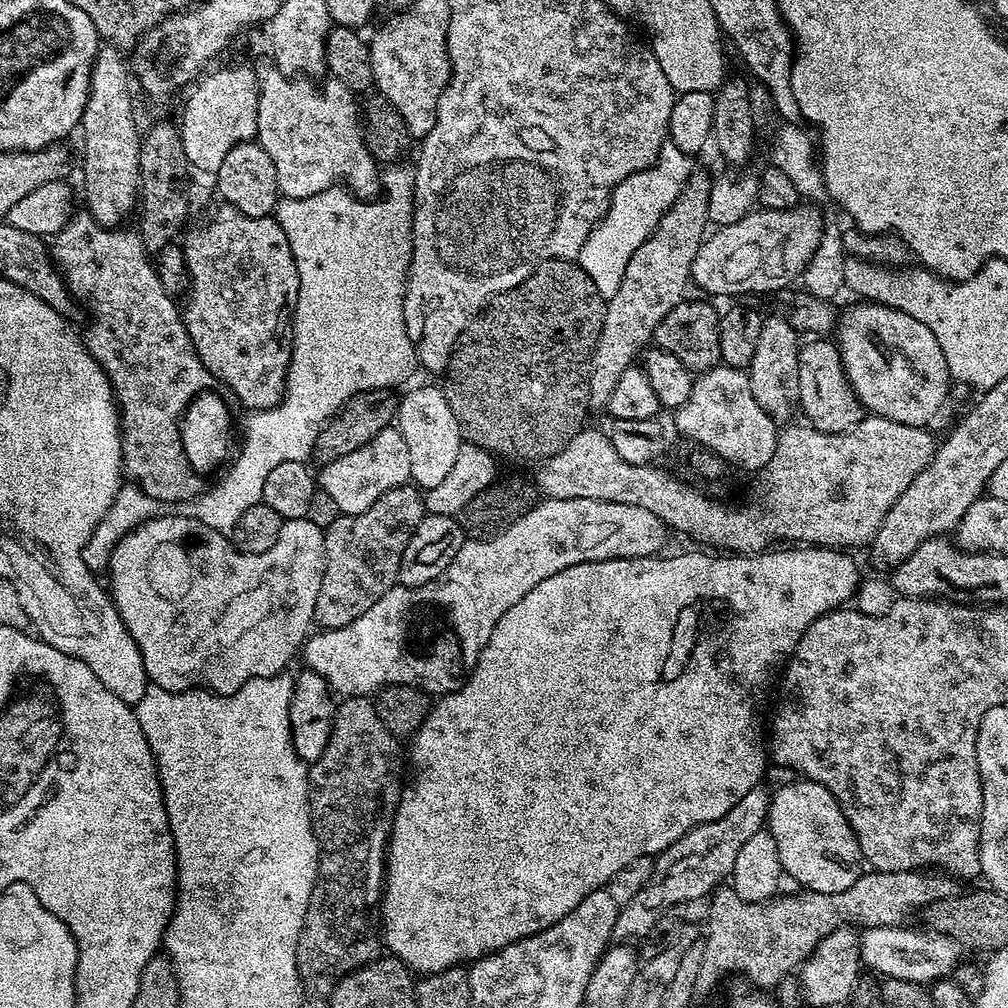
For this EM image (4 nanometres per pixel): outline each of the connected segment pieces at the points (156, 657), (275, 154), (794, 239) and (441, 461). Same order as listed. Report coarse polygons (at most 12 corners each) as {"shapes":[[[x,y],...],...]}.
{"shapes":[[[193,516],[114,546],[110,595],[171,692],[281,675],[325,536],[262,554]],[[259,77],[255,139],[281,197],[379,197],[357,93]],[[816,206],[753,210],[701,244],[709,297],[773,294],[818,250]],[[443,387],[412,388],[396,419],[411,483],[438,486],[460,427]]]}

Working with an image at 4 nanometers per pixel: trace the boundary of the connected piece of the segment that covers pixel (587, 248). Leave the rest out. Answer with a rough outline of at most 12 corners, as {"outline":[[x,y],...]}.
{"outline":[[665,143],[653,167],[612,190],[578,257],[601,296],[694,173]]}

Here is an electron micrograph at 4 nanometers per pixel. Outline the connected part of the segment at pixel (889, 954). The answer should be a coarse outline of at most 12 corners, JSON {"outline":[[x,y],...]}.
{"outline":[[941,932],[859,933],[865,969],[925,986],[951,977],[962,945]]}

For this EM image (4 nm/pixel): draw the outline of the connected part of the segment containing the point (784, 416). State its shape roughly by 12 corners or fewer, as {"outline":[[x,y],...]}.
{"outline":[[764,320],[746,369],[758,406],[777,422],[800,403],[795,324]]}

